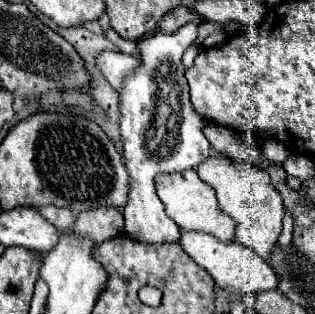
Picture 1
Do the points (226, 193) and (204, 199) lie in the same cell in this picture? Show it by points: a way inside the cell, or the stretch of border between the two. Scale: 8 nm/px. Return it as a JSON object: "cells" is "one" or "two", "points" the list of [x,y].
{"cells":"two","points":[[196,169],[200,180],[209,184],[209,187],[212,187],[220,212],[223,215],[227,215],[235,223],[233,241]]}

